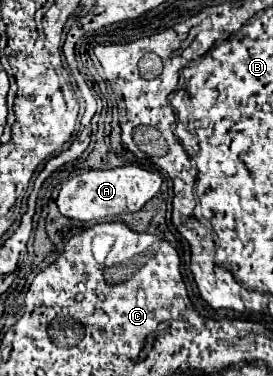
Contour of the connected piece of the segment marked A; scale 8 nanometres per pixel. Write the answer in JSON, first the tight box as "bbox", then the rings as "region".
{"bbox":[58,166,162,220],"region":[[[120,166],[114,170],[88,170],[68,180],[58,194],[58,208],[72,220],[108,220],[140,210],[162,186],[162,178],[140,166]]]}

